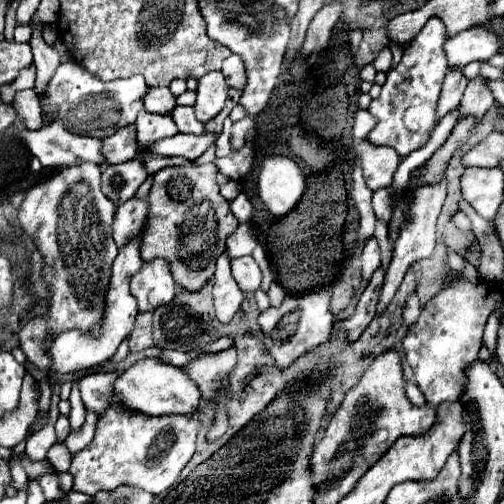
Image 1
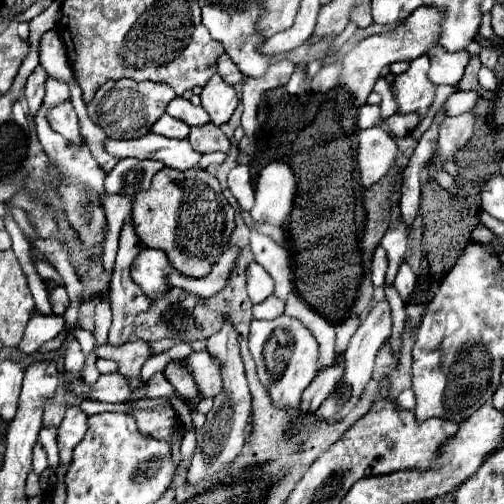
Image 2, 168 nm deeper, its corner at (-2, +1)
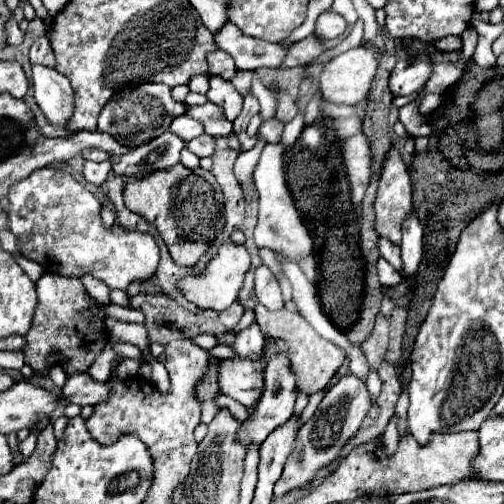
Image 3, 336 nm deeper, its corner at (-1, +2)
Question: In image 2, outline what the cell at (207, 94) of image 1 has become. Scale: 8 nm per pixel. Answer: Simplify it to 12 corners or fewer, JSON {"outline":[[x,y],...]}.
{"outline":[[214,74],[202,88],[202,108],[220,126],[232,116],[234,86]]}

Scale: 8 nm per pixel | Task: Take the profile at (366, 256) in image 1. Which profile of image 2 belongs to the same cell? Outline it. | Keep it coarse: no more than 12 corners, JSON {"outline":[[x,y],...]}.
{"outline":[[378,246],[372,256],[372,284],[384,284],[388,268],[386,250]]}

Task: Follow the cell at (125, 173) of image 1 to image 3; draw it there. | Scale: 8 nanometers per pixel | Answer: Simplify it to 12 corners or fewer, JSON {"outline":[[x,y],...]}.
{"outline":[[171,131],[113,165],[125,177],[177,165],[185,141]]}

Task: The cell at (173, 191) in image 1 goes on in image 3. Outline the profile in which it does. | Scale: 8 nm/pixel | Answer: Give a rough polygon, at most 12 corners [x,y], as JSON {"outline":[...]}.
{"outline":[[179,163],[129,177],[123,199],[195,265],[223,229],[223,193]]}

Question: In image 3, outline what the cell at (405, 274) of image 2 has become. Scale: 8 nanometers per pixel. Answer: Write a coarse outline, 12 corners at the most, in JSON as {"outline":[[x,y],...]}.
{"outline":[[379,237],[377,249],[395,269],[401,269],[401,249],[387,237]]}

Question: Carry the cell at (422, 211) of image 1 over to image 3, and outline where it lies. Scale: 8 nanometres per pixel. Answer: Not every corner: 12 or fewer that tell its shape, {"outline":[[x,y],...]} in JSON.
{"outline":[[345,375],[297,431],[275,497],[307,489],[371,409]]}

